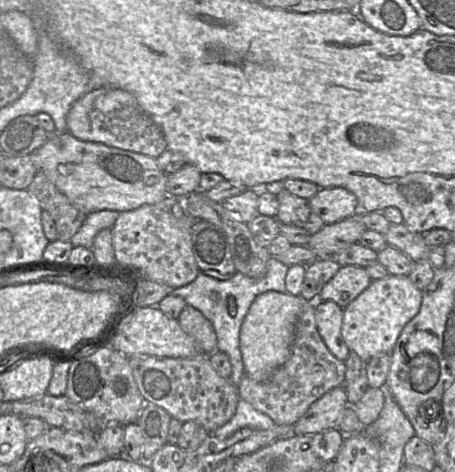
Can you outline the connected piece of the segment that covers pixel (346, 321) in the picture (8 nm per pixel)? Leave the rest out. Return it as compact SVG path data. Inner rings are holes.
M388 275L372 280L344 309L342 338L351 353L367 362L377 355L390 354L405 325L418 314L421 303L422 291L408 276Z

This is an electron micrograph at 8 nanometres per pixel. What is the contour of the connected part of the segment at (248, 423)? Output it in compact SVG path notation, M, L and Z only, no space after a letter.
M239 399L233 417L212 434L219 438L225 438L244 427L266 430L274 425L274 421L268 415L256 410L245 400Z

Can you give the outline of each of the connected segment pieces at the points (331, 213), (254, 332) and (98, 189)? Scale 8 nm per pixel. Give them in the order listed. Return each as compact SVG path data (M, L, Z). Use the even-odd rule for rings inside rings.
M342 187L320 188L308 200L311 212L317 214L326 225L346 219L359 211L359 201Z
M268 291L255 298L240 328L240 351L245 375L263 382L288 360L304 301L300 295L277 291Z
M69 131L49 134L48 141L29 154L32 162L37 172L42 171L84 214L99 210L115 210L121 213L159 203L167 197L168 175L159 169L155 158L99 142L82 141Z

